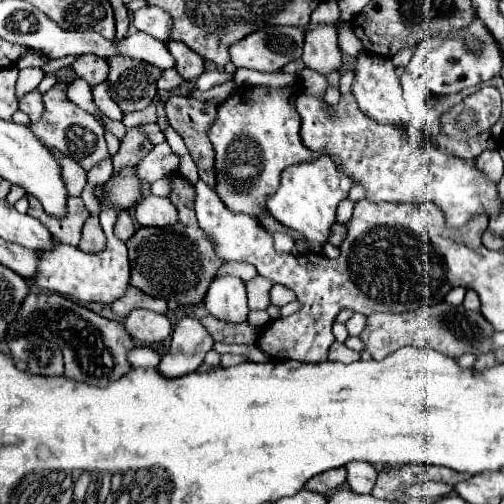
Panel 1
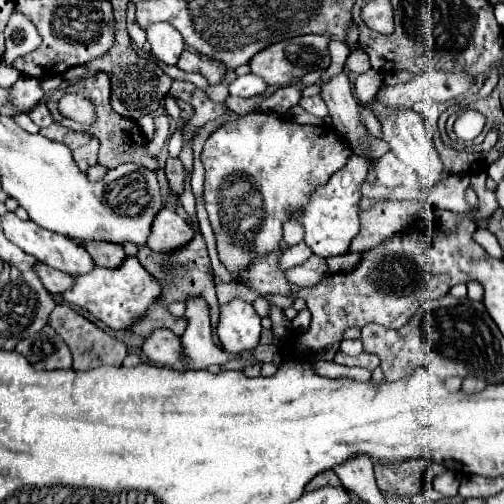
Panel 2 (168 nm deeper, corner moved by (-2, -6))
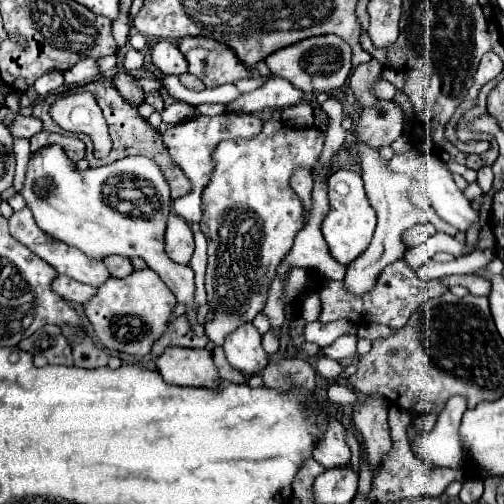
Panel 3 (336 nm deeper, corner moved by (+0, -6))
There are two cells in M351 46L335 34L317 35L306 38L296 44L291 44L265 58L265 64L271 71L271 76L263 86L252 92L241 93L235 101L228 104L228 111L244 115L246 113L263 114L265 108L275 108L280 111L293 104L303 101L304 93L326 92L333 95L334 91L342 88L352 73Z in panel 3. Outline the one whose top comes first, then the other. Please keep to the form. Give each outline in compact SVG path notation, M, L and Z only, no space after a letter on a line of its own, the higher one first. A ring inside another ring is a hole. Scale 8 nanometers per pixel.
M325 34L306 38L275 51L265 58L265 64L271 75L288 80L288 83L304 93L326 92L333 95L334 91L347 84L352 73L351 59L352 49L345 40L335 34Z
M271 75L264 83L263 86L252 92L241 93L241 96L236 97L235 101L231 101L231 103L228 104L228 111L239 113L239 115L244 115L246 113L261 115L263 114L261 110L265 110L265 108L275 108L275 106L277 106L277 111L280 111L288 106L293 106L293 104L295 105L303 101L304 92L296 88L296 86L292 86L288 83L288 80L284 80L284 78Z

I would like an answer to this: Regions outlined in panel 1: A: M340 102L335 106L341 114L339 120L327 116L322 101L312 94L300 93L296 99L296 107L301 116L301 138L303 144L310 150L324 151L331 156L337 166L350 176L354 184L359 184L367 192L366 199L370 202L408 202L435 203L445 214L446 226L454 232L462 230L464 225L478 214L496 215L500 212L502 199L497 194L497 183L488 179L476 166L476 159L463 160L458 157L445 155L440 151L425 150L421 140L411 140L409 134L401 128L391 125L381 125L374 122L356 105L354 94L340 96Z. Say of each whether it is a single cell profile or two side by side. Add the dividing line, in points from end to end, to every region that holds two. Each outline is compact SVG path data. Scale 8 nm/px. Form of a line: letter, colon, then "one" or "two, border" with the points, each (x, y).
A: one

